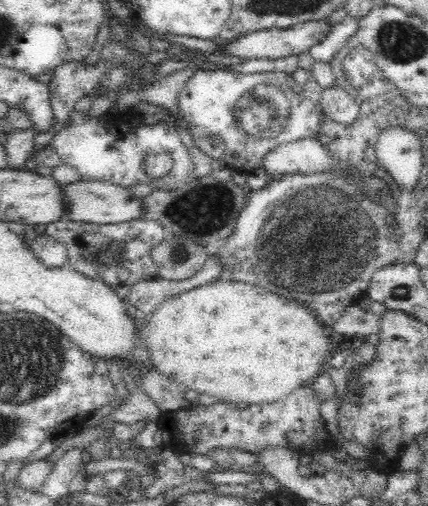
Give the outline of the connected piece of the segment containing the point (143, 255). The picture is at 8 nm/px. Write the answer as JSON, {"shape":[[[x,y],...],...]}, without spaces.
{"shape":[[[62,219],[47,224],[45,231],[45,235],[54,237],[66,247],[66,265],[90,279],[104,281],[122,299],[128,297],[135,283],[160,279],[159,266],[155,264],[149,251],[157,243],[165,241],[167,234],[169,233],[159,223],[144,219],[103,225]]]}

